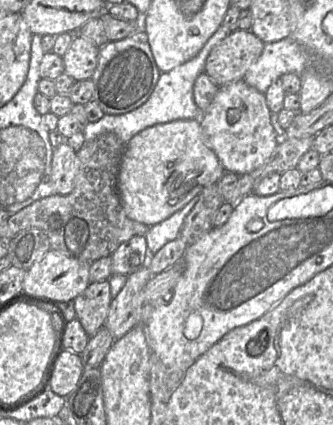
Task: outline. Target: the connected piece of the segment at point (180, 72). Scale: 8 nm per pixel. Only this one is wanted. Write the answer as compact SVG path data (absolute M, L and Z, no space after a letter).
M221 25L195 57L169 72L161 72L152 94L138 108L125 114L104 114L97 122L88 122L82 127L85 141L90 141L103 132L113 132L127 144L133 136L151 126L175 120L200 119L204 111L201 111L194 102L194 82L204 72L206 59L213 47L229 34L229 29Z

